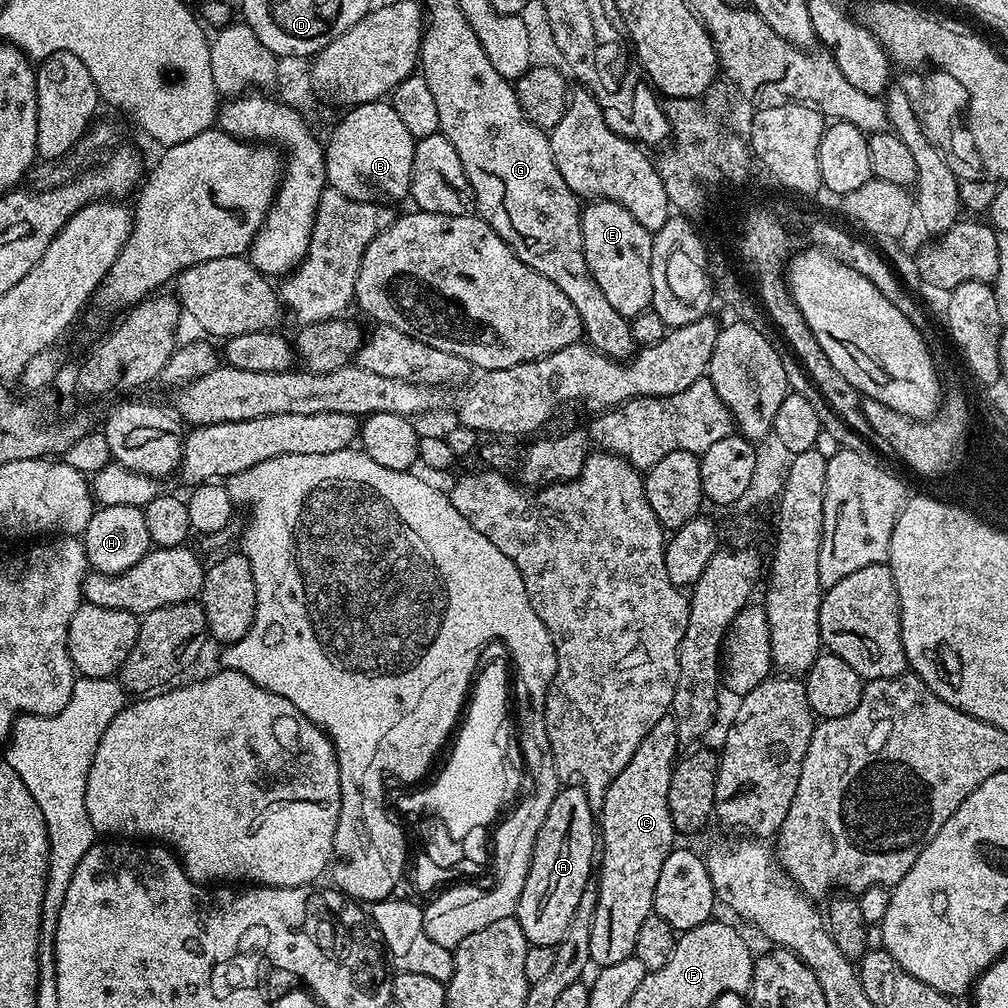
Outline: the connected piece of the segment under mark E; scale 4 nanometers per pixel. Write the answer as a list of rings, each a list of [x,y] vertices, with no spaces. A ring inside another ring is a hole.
[[[609,200],[589,203],[580,213],[580,229],[584,235],[584,257],[592,277],[598,282],[606,302],[626,317],[649,311],[652,303],[650,254],[653,233],[642,227],[622,206]]]

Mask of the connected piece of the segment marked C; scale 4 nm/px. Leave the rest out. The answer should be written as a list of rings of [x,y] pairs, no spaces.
[[[670,714],[659,718],[638,745],[626,770],[610,782],[604,803],[598,809],[602,859],[598,864],[598,902],[590,930],[590,958],[597,969],[630,958],[635,953],[642,922],[653,915],[652,899],[654,886],[658,886],[658,873],[678,839],[668,805],[668,787],[678,760],[676,751],[681,748],[674,718]]]

